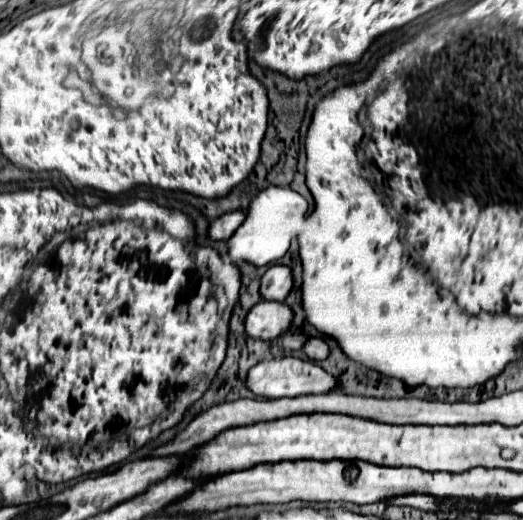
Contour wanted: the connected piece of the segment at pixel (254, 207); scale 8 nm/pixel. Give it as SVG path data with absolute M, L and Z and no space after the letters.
M268 186L260 194L256 194L246 210L246 220L238 226L232 238L226 240L228 254L234 262L248 262L252 266L266 266L270 262L280 260L288 248L292 238L296 236L296 228L308 210L308 202L294 192L292 188Z

